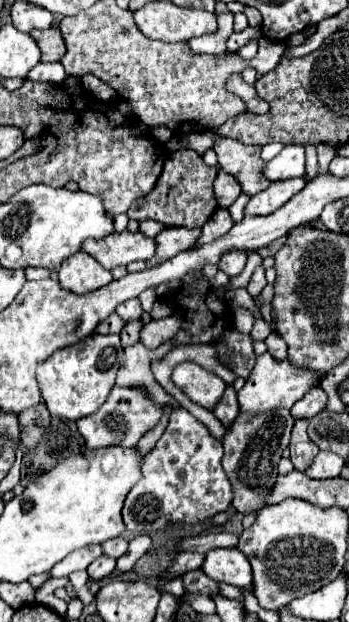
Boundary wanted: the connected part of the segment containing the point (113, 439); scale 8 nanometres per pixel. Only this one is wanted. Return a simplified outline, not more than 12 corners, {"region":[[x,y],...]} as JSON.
{"region":[[119,388],[99,412],[77,420],[89,450],[135,444],[163,406]]}

